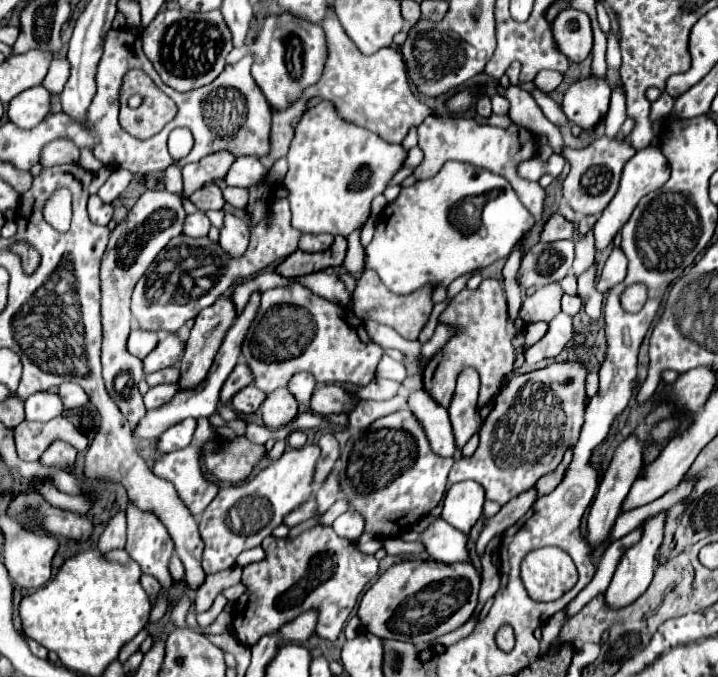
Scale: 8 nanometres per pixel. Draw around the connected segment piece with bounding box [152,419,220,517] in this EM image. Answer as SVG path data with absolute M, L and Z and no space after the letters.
M198 419L198 427L196 427L196 433L194 433L194 439L192 439L190 447L178 449L178 451L168 453L168 455L160 455L160 457L154 461L154 467L152 467L152 469L154 469L154 475L158 475L158 477L162 477L162 479L168 479L170 483L174 483L174 487L176 487L176 491L178 491L178 497L182 499L182 503L186 503L186 507L190 507L190 513L192 513L194 517L198 517L198 515L210 505L210 501L216 497L216 493L218 493L218 489L220 489L218 483L210 481L210 479L204 475L202 463L200 463L200 461L202 461L202 455L204 455L204 447L206 447L210 441L214 441L214 443L218 445L216 449L220 449L218 435L212 433L208 419Z

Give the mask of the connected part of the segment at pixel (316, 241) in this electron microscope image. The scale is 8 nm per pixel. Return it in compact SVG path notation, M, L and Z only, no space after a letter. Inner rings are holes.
M304 233L300 239L300 249L308 251L308 253L318 253L318 251L326 251L332 245L334 237L332 235L310 235Z

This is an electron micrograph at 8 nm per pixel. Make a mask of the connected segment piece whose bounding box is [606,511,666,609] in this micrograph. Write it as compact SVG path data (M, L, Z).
M658 511L650 517L646 517L640 527L642 527L642 537L638 543L634 543L632 547L628 547L620 561L618 561L618 567L616 567L616 573L612 577L612 583L610 587L606 589L606 603L614 609L620 609L632 601L636 601L636 597L640 597L650 581L652 581L652 575L654 575L654 569L656 569L656 551L662 543L662 535L664 535L664 525L666 525L666 511Z

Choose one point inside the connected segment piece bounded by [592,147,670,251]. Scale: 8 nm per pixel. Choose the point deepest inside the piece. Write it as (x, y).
(648, 170)

